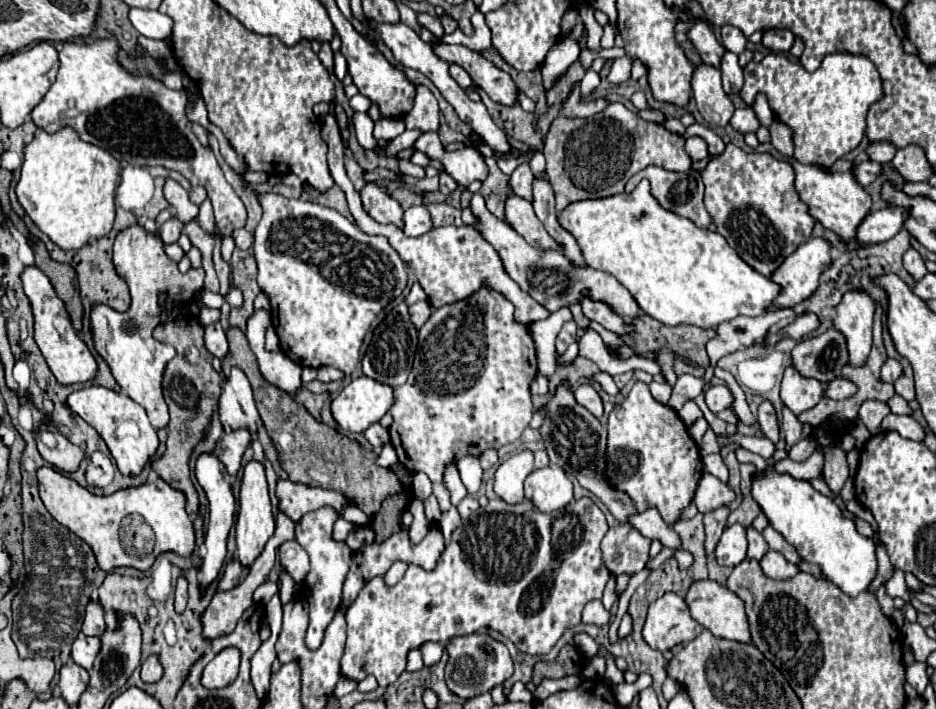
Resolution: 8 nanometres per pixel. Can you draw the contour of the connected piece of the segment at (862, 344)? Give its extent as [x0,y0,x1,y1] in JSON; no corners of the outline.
[833,290,875,364]

